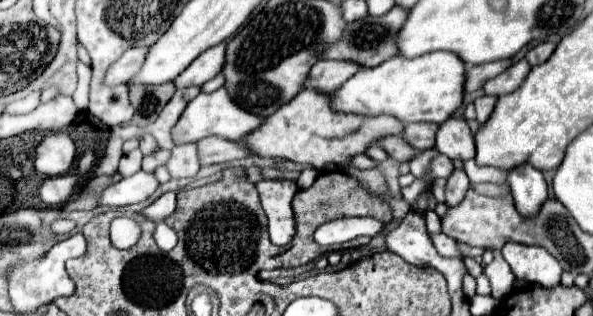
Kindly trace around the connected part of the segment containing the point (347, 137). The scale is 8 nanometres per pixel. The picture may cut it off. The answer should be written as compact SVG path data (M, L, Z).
M301 90L291 102L283 104L275 114L267 116L265 122L251 134L237 142L251 154L261 158L283 158L297 164L313 166L323 172L329 164L349 162L351 156L365 152L367 146L379 140L383 134L401 134L403 124L393 116L353 116L337 114L329 108L329 96L321 96L313 90Z

